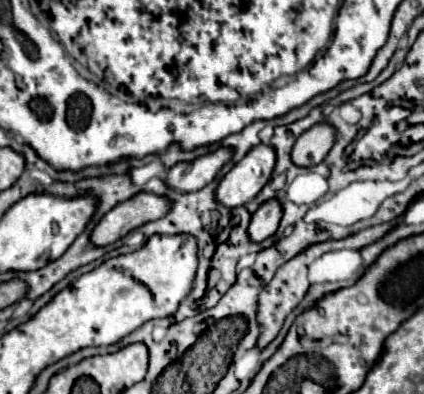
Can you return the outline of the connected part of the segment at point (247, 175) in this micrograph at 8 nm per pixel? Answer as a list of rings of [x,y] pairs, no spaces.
[[[259,143],[253,147],[219,183],[217,203],[225,207],[239,207],[251,201],[263,185],[271,179],[277,155],[273,145]]]

